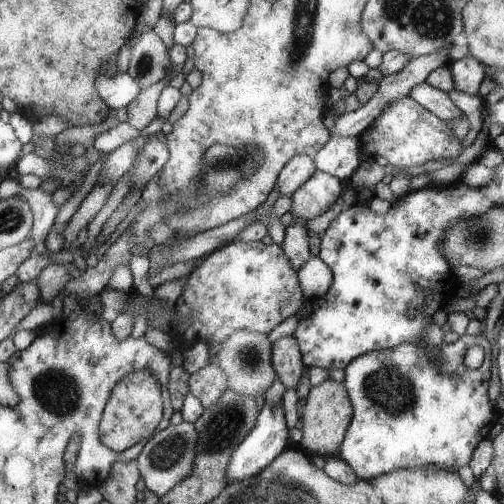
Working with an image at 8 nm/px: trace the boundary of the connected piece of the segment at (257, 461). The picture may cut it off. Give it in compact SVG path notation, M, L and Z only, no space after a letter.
M265 403L264 408L258 414L256 425L232 454L232 460L228 465L228 474L226 474L228 476L227 485L261 474L264 468L267 468L284 450L291 446L286 424L282 404L276 404L272 408Z

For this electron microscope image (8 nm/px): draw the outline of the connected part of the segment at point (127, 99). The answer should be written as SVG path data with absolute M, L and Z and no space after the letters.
M102 72L102 78L98 78L97 82L97 92L116 112L121 107L127 108L142 90L140 84L127 73L108 77Z

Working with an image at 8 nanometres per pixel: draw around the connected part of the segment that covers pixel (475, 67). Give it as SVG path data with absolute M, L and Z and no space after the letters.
M468 55L462 60L451 62L448 67L450 68L456 90L470 95L479 92L482 82L486 78L487 68L476 58Z

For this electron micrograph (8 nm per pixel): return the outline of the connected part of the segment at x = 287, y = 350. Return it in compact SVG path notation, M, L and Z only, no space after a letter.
M284 336L273 343L272 367L287 389L296 388L307 371L302 363L302 354L294 336Z

